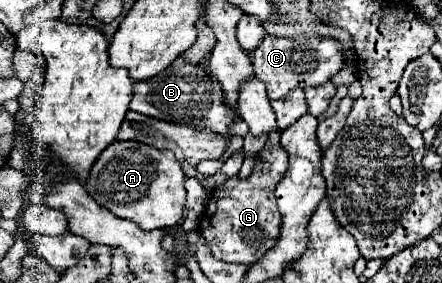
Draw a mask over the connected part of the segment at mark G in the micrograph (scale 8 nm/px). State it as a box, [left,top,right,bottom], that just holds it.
[201,146,287,266]

